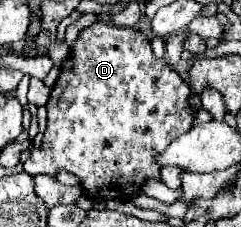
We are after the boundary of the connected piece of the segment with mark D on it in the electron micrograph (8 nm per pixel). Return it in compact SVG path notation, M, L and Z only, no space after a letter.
M95 21L91 27L81 31L79 41L71 49L71 57L61 67L61 75L55 81L51 97L49 97L49 101L45 105L47 107L47 129L43 133L43 143L41 143L41 147L33 147L31 149L31 155L23 163L23 169L29 175L37 175L37 173L57 175L57 171L69 171L69 173L73 173L73 175L77 175L81 179L81 187L87 191L87 195L104 201L110 199L129 201L129 197L135 193L135 189L141 187L141 183L145 179L159 177L159 165L153 163L153 157L157 153L161 153L161 149L165 149L165 145L169 145L169 141L181 137L183 133L187 133L191 129L191 123L193 123L193 117L195 117L195 109L185 109L185 97L189 97L189 85L163 59L161 61L155 59L155 55L151 51L151 45L149 45L149 39L145 39L145 35L141 35L139 31L129 29L129 27L113 27L111 23Z

